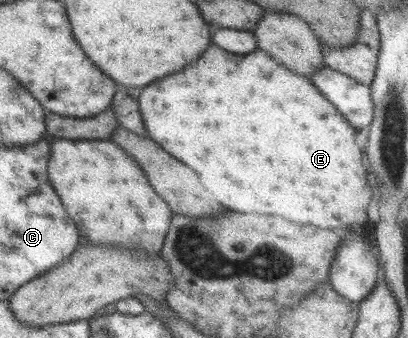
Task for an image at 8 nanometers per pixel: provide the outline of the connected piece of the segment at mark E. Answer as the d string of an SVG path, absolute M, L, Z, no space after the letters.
M210 44L204 50L204 54L200 56L198 62L191 62L186 68L182 68L180 72L174 72L172 76L164 76L160 80L154 80L154 82L147 84L138 91L136 98L147 130L147 136L157 142L174 158L177 158L196 172L205 188L211 191L226 208L236 210L236 212L276 214L276 216L282 216L282 218L298 222L298 224L312 224L312 226L318 226L318 228L332 229L343 233L354 228L370 228L371 225L366 208L368 208L370 198L372 198L374 181L370 177L364 150L361 150L356 143L358 129L352 126L338 112L332 102L314 86L310 78L286 68L265 50L258 48L248 54L234 54L219 46Z

